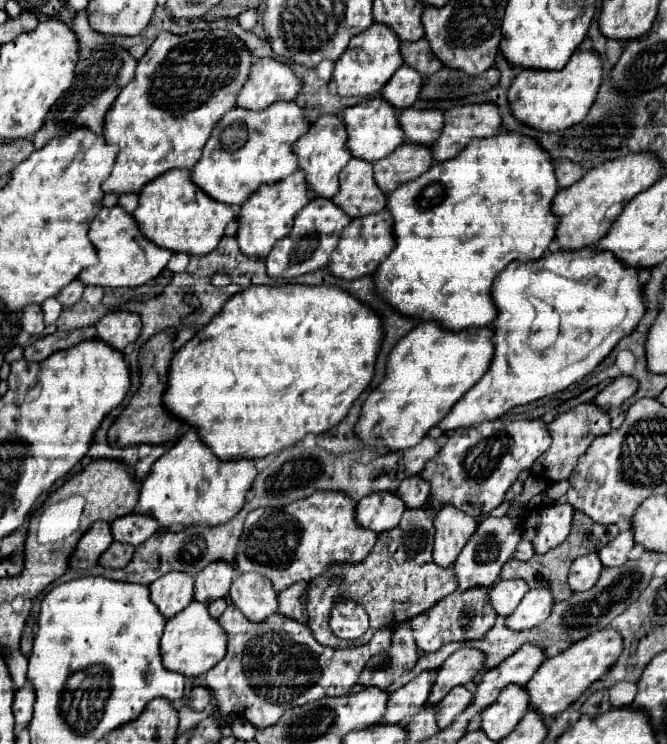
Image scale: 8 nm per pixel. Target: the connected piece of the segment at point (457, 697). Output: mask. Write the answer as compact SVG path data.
M457 686L447 692L447 696L437 704L437 726L447 728L451 720L461 714L473 700L473 692L467 686Z

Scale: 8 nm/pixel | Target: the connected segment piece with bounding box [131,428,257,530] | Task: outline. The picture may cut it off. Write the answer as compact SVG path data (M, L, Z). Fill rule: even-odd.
M189 428L153 466L141 484L137 506L131 514L151 516L163 530L179 526L217 526L229 522L245 504L245 496L257 476L255 462L235 460L221 462L203 446L195 428Z

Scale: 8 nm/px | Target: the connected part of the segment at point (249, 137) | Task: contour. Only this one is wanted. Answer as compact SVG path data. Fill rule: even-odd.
M277 102L261 112L233 108L215 124L201 160L191 168L191 180L209 198L239 206L261 184L275 184L297 170L297 156L293 156L291 146L305 132L307 122L303 118L303 108L295 102Z

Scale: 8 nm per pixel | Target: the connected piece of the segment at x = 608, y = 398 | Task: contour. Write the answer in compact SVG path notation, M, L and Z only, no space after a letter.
M621 376L613 380L605 390L601 390L593 402L603 410L619 408L625 400L633 396L635 390L637 390L637 380L629 380L629 376Z

